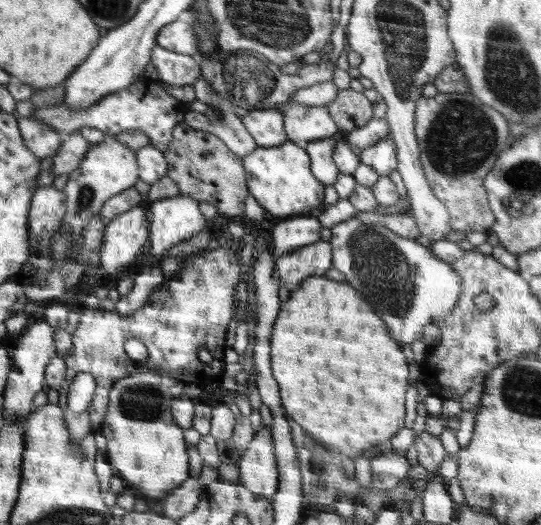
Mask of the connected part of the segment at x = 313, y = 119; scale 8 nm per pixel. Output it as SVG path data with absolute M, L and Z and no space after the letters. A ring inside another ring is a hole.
M289 102L283 115L284 131L288 135L288 140L296 144L328 139L338 131L339 125L336 125L326 106L312 107Z

